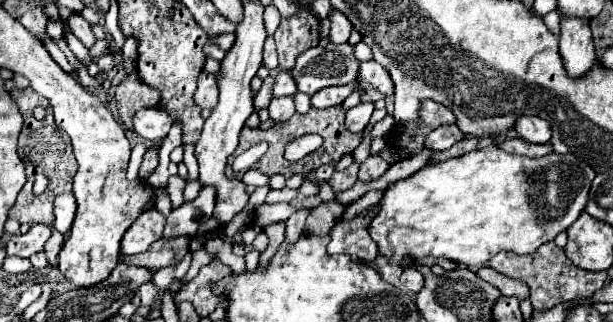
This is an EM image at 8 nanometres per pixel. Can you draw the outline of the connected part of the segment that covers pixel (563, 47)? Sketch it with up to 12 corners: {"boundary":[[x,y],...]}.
{"boundary":[[561,19],[559,55],[571,79],[595,67],[589,21]]}

